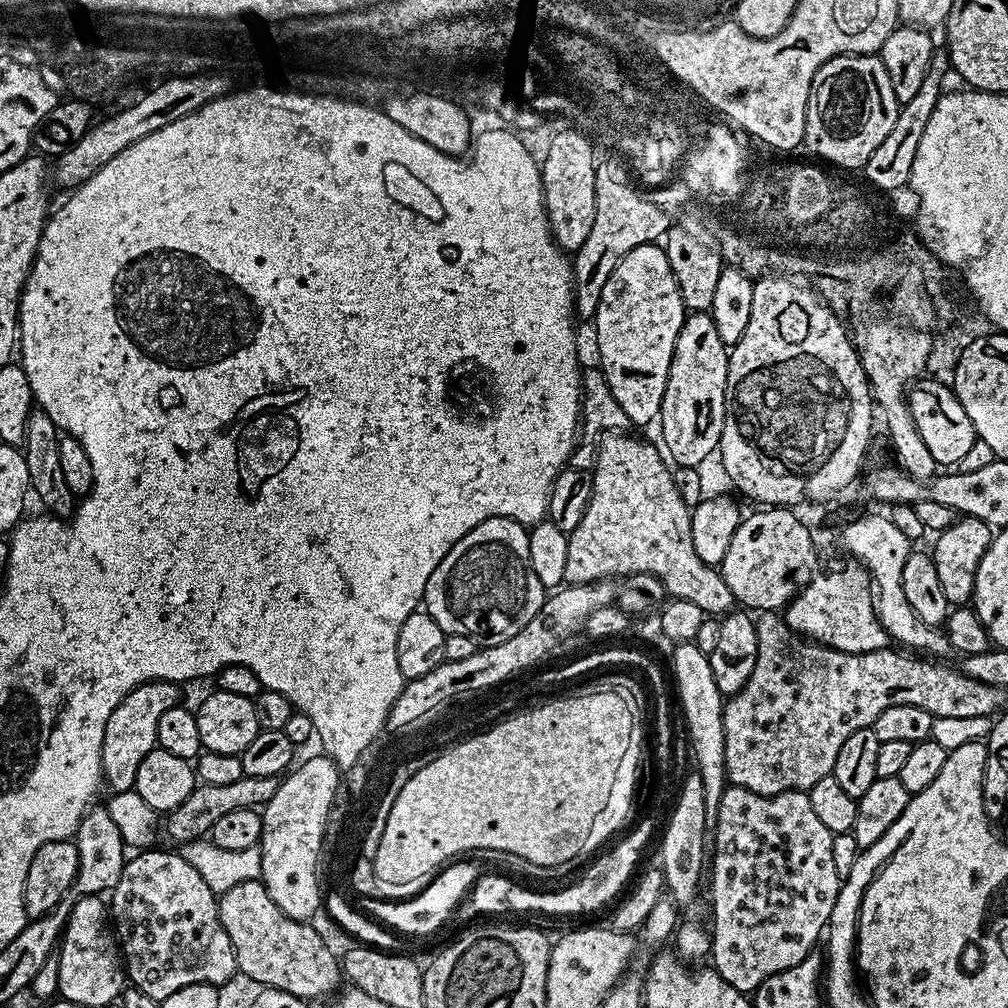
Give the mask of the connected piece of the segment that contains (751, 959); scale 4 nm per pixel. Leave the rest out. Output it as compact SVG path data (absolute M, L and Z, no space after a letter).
M725 788L714 829L716 853L710 856L710 964L723 980L734 986L734 990L755 993L756 987L766 982L766 978L802 963L813 951L812 943L825 935L842 883L834 868L833 835L822 826L818 814L814 814L807 791L763 796L745 788Z

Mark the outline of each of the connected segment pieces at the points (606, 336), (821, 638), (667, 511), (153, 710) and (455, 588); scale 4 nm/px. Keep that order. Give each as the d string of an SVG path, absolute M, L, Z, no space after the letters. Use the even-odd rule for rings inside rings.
M659 243L640 244L618 266L614 266L614 274L606 278L606 286L602 286L602 298L598 302L598 310L594 317L596 324L596 348L600 351L599 367L606 382L618 398L618 406L626 410L626 418L633 425L648 424L660 415L662 398L666 390L666 382L670 374L670 362L674 354L674 346L678 334L684 325L686 309L682 302L682 294L678 290L678 282L670 270L670 262L663 247Z
M847 557L845 561L844 568L838 568L826 574L813 575L800 592L789 601L783 618L793 632L798 632L827 648L836 649L842 653L872 653L874 650L887 647L890 637L876 613L874 585L868 568L856 557Z
M624 430L609 432L599 437L600 445L595 445L594 467L590 472L592 493L586 514L582 514L582 522L578 522L578 526L574 526L574 530L568 533L565 581L568 584L590 584L596 580L611 581L616 576L627 578L632 573L645 572L661 580L669 597L694 602L702 606L709 617L723 617L733 611L732 591L730 586L726 586L719 571L711 564L704 564L694 550L692 514L672 481L673 469L666 463L659 447L656 449L654 445L628 434Z
M151 680L139 684L110 714L110 722L106 722L106 734L102 734L102 780L112 787L113 793L130 792L135 789L139 764L151 751L158 747L158 718L166 714L166 710L177 707L181 703L181 685L171 684L165 680Z
M510 516L486 518L470 534L463 536L434 566L434 574L430 574L430 582L426 582L426 590L422 601L423 607L442 626L446 634L466 634L466 638L474 638L477 645L487 646L501 644L506 638L514 638L534 614L544 605L546 590L542 582L538 582L538 574L534 574L534 566L530 566L529 529Z

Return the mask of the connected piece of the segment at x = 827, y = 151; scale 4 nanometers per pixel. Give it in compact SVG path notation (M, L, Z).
M879 55L835 56L814 74L812 92L808 95L804 144L814 155L840 168L863 169L870 154L894 130L900 106L894 98L894 86L890 86L890 74L886 74Z

